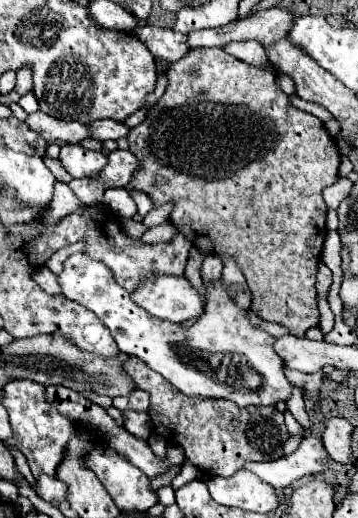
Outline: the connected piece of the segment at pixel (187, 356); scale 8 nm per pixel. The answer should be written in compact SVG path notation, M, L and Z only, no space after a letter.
M83 251L65 259L57 281L67 299L87 307L109 327L111 337L123 353L145 361L185 395L231 399L241 407L275 405L277 401L287 401L291 395L291 383L283 375L283 361L271 349L273 337L247 321L245 311L235 305L221 279L209 285L204 283L205 313L191 327L147 313L131 299L131 293L115 281L103 261L91 259Z

